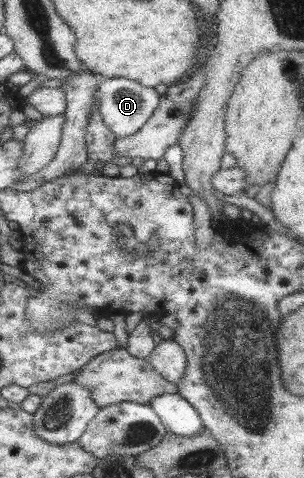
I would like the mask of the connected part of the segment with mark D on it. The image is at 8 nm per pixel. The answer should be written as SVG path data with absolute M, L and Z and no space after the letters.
M107 77L98 85L98 110L105 125L116 134L116 139L129 138L148 122L158 108L160 97L154 88L138 84L134 80L128 80L126 77Z

